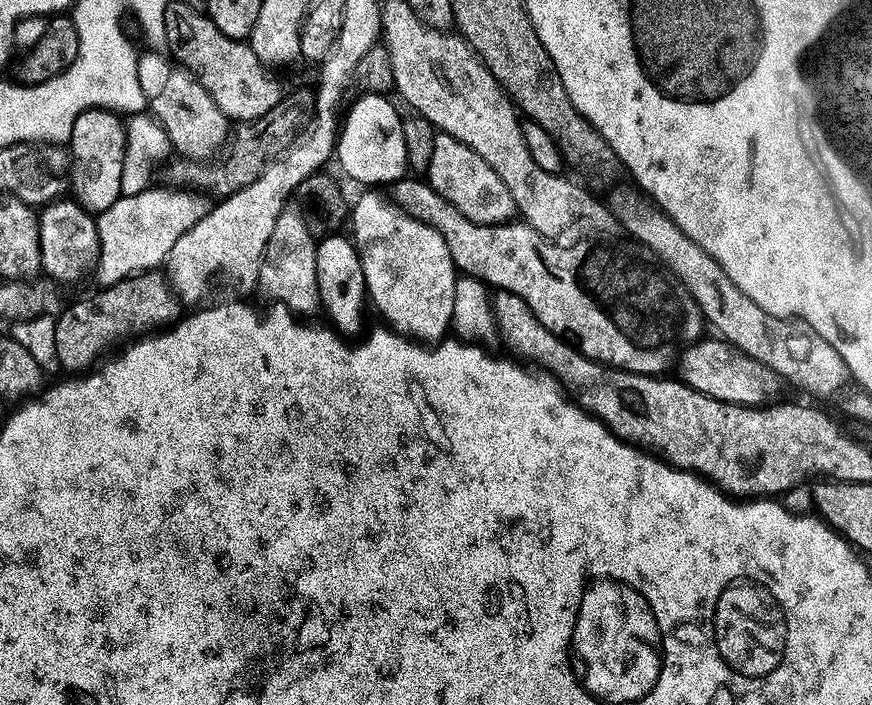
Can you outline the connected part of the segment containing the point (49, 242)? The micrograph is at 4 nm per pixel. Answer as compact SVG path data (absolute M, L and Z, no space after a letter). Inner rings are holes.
M70 198L57 199L39 211L37 221L40 265L51 281L72 282L95 263L98 255L95 217L80 204Z

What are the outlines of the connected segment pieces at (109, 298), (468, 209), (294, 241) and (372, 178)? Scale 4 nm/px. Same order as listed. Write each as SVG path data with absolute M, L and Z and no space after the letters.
M160 270L138 272L112 286L103 287L98 292L92 300L80 300L55 317L54 341L57 346L57 362L63 371L68 371L65 373L80 374L91 369L97 363L96 355L107 346L108 340L115 334L126 333L128 326L162 326L177 319L182 312L179 297L173 292L167 275Z
M438 134L434 138L426 179L431 188L446 198L446 202L454 202L466 218L479 224L507 224L517 215L514 198L510 198L510 190L506 190L502 178L498 178L498 174L470 150L470 146L449 136Z
M294 204L285 205L277 221L274 222L273 233L267 239L266 250L263 252L263 260L259 266L257 291L265 292L270 298L269 301L283 304L293 314L317 311L320 308L320 291L317 286L317 243L317 239L313 238L307 222L299 210L294 207Z
M364 94L349 108L337 135L336 162L345 174L362 186L390 186L408 172L408 155L402 135L403 119L395 106L378 94Z

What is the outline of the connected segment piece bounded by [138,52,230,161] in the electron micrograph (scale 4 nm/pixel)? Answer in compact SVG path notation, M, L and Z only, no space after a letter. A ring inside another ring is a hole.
M148 52L145 56L143 53L138 59L138 78L147 103L150 105L151 115L156 123L164 129L164 133L168 135L169 145L175 151L177 148L180 151L177 153L181 157L199 161L203 161L205 158L212 158L208 156L214 155L224 143L224 147L229 143L230 128L228 130L228 127L230 127L230 121L227 116L222 114L222 110L218 110L218 106L214 106L214 98L210 98L210 94L206 94L206 90L196 81L192 74L186 71L185 68L173 66L169 57L164 56L159 56L156 52Z

